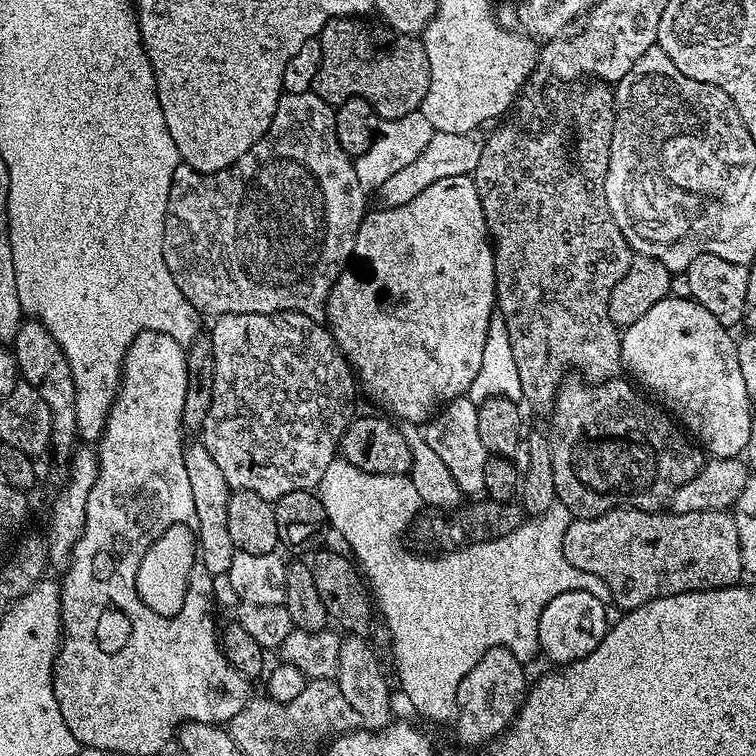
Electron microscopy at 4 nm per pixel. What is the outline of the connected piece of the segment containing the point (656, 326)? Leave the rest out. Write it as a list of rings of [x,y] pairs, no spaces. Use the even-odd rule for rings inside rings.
[[[669,294],[662,302],[654,302],[638,322],[623,329],[620,338],[623,371],[629,372],[627,375],[637,385],[645,384],[709,457],[717,460],[739,457],[750,442],[754,400],[746,390],[738,366],[736,340],[697,300],[676,295]]]

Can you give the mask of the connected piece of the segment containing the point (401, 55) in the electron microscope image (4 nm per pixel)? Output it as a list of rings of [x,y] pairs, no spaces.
[[[339,16],[322,26],[318,37],[322,46],[322,66],[316,75],[314,91],[333,106],[346,102],[351,96],[360,96],[370,102],[370,106],[374,106],[381,121],[419,112],[420,104],[430,90],[430,58],[426,58],[423,39],[396,34],[391,37],[393,40],[389,44],[375,44],[371,34],[360,24],[363,23],[359,19]]]

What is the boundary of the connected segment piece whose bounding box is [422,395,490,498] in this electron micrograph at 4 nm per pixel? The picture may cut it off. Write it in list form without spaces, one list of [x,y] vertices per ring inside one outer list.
[[[467,395],[458,397],[444,405],[431,420],[423,425],[424,440],[446,462],[450,478],[458,482],[461,493],[468,498],[476,498],[484,492],[486,464],[490,454],[482,446],[482,437],[478,435],[478,406]]]

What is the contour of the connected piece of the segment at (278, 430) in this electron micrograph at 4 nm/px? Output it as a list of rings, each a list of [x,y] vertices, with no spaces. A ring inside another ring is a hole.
[[[301,312],[226,314],[215,317],[211,324],[214,398],[206,410],[202,443],[222,469],[229,489],[253,492],[273,502],[291,492],[315,489],[326,466],[337,459],[340,440],[357,411],[358,380],[331,331]]]

